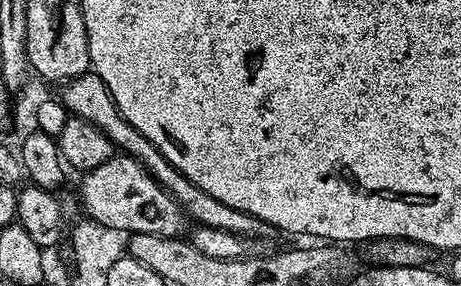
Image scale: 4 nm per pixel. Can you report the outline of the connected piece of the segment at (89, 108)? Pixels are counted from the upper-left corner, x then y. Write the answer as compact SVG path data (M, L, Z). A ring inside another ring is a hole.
M88 72L72 78L62 87L62 90L61 101L66 106L68 115L89 120L89 124L101 128L101 132L105 132L105 136L109 136L116 151L128 154L130 158L136 158L155 177L157 184L161 184L161 188L165 188L165 192L169 192L169 196L173 196L173 200L177 200L184 215L194 219L194 223L209 228L221 228L224 232L233 232L246 238L268 240L267 238L276 237L275 227L270 226L265 220L261 220L249 212L229 208L229 204L217 200L217 196L209 196L209 192L197 188L197 184L193 184L193 180L189 180L176 166L169 164L167 157L148 138L141 136L141 132L137 132L137 128L133 128L133 124L129 124L129 120L125 120L125 116L121 116L105 80L101 80L99 74Z

